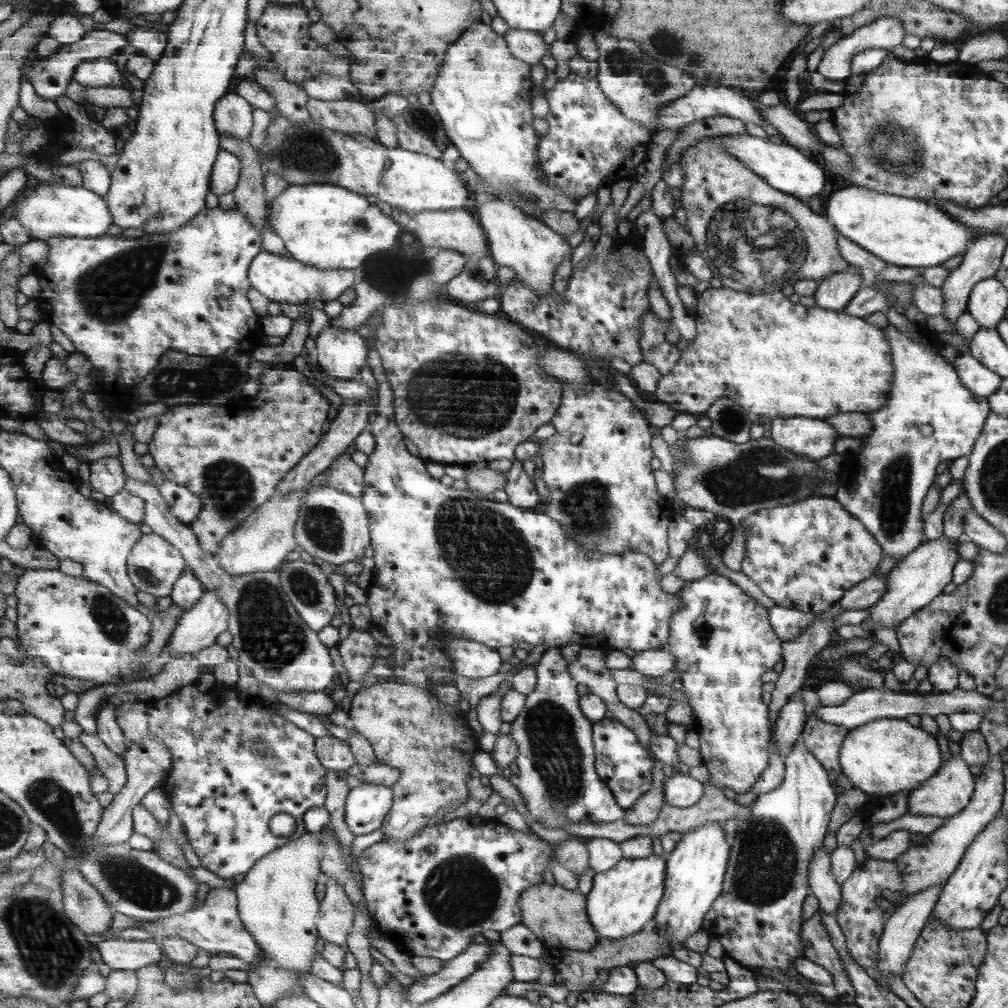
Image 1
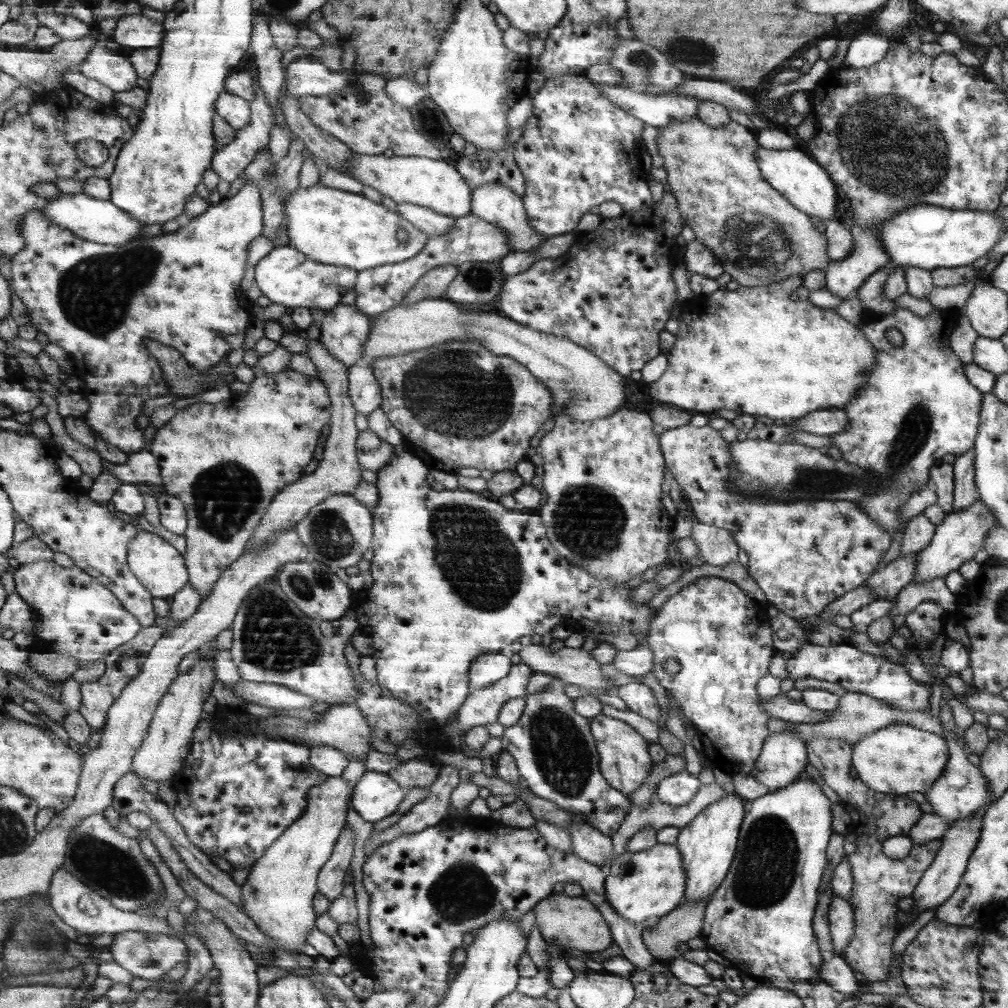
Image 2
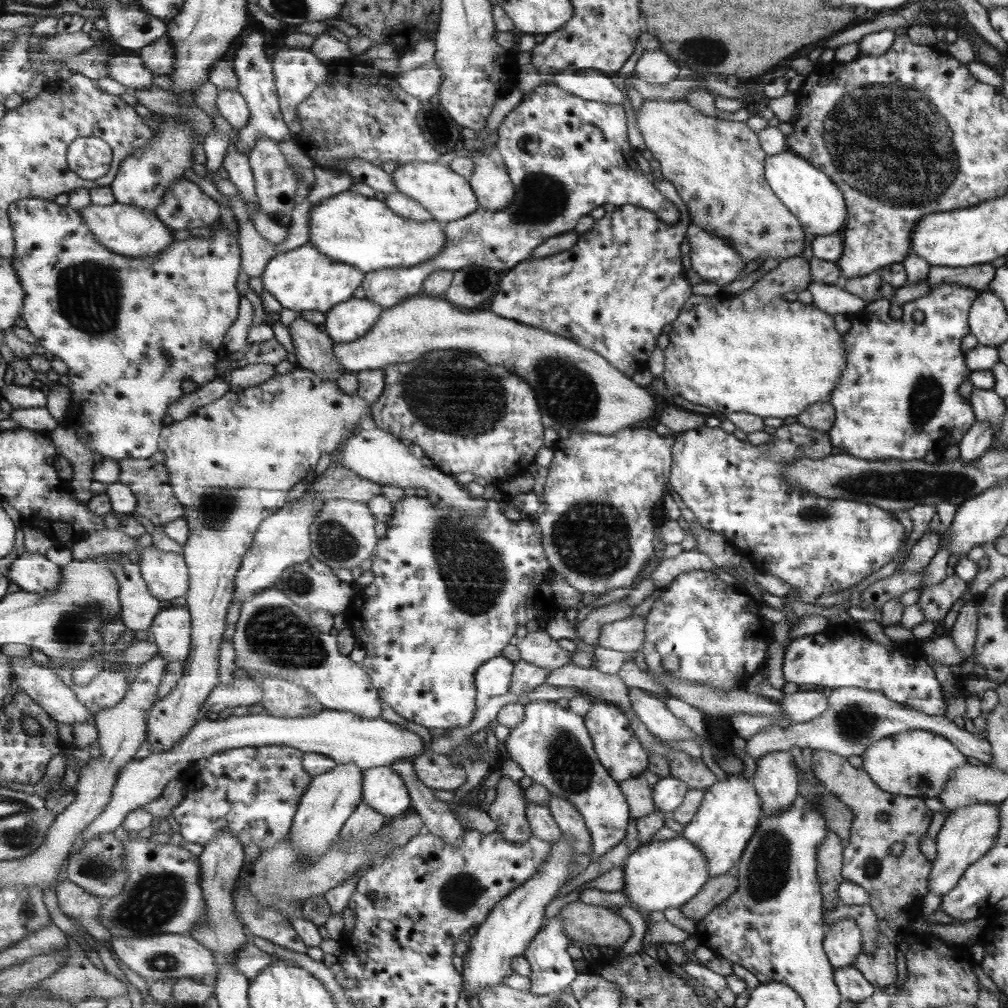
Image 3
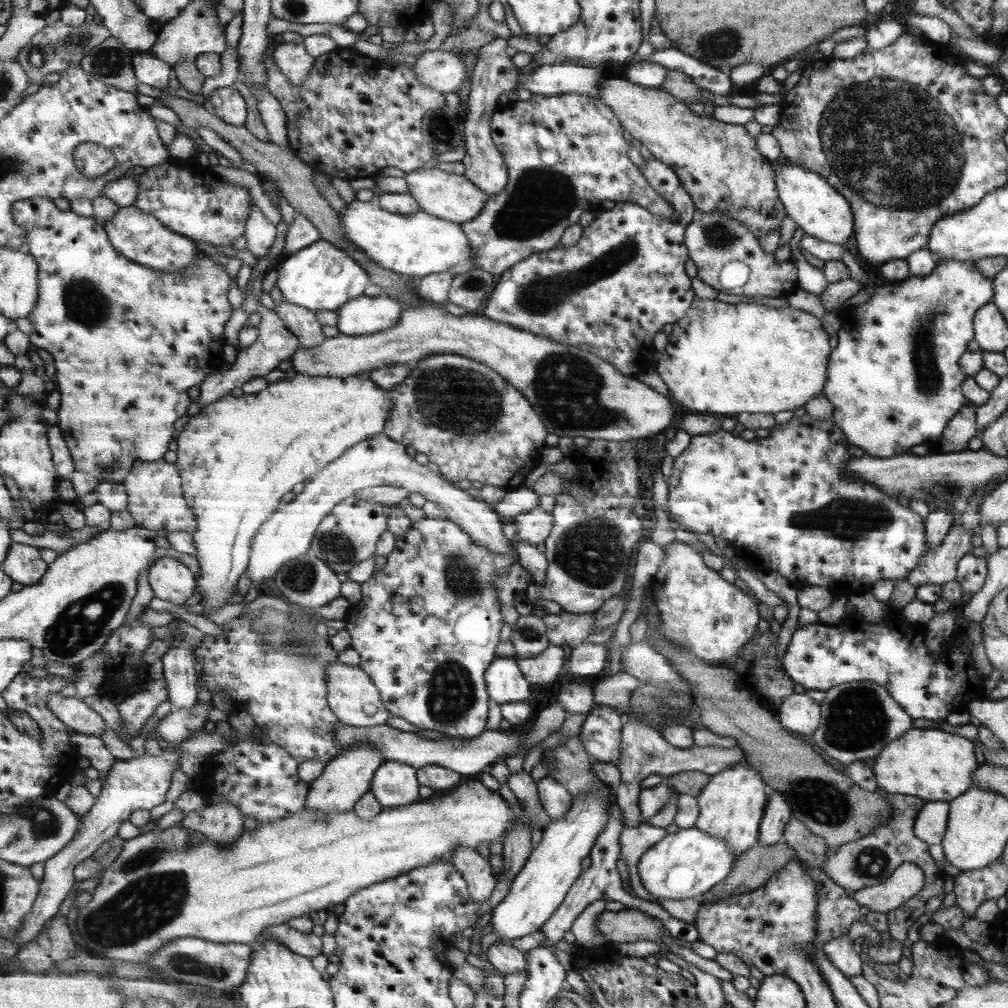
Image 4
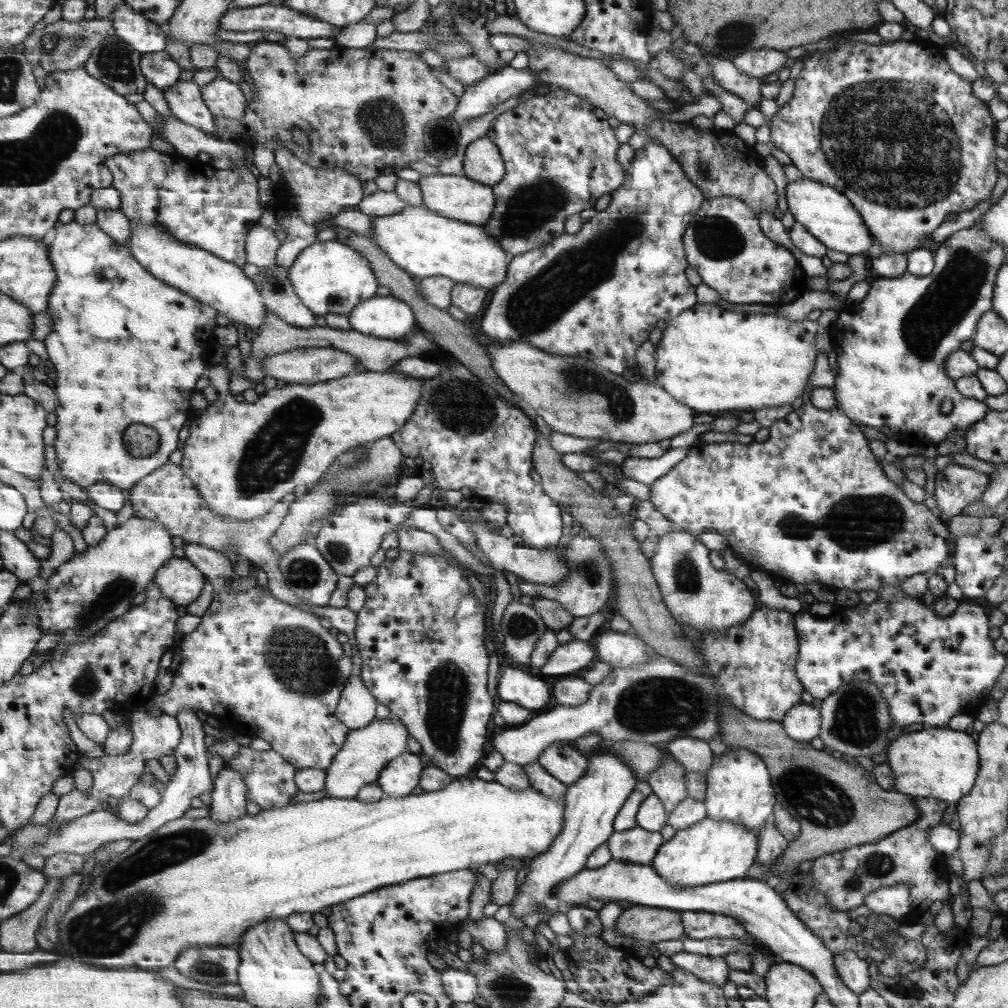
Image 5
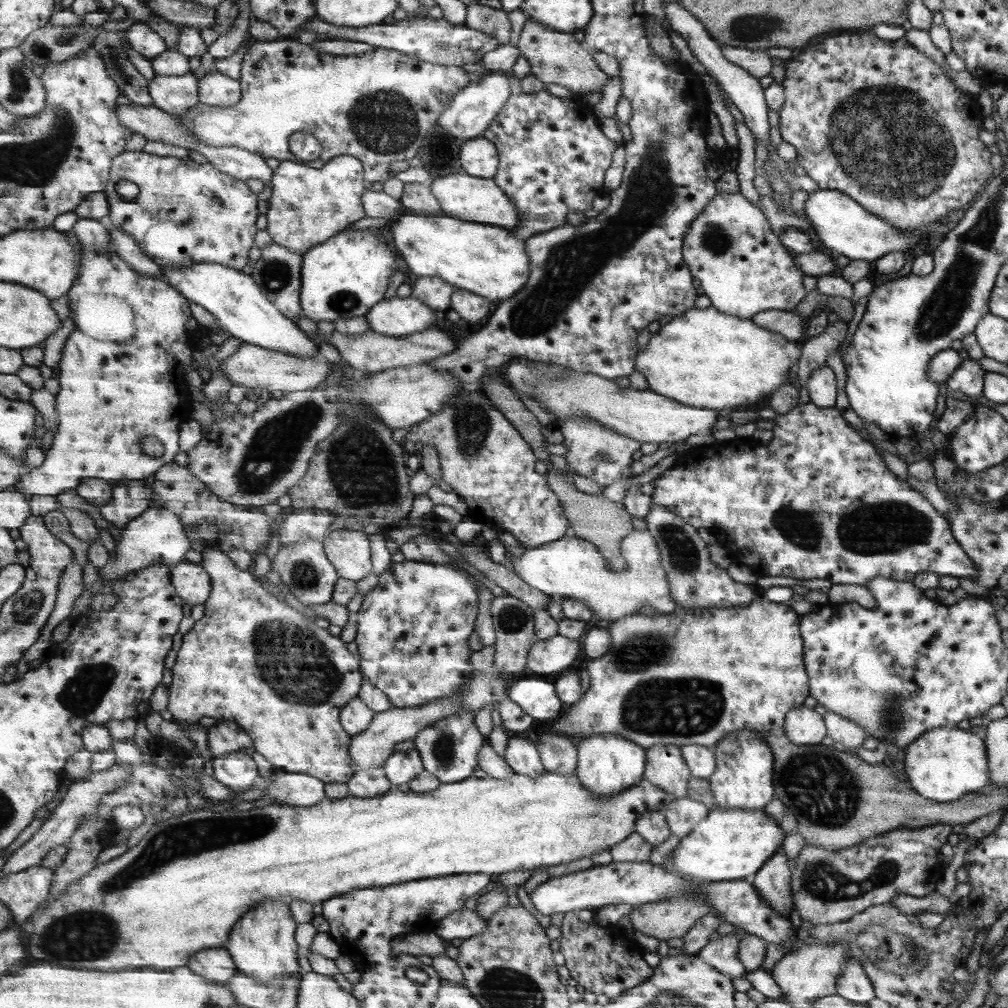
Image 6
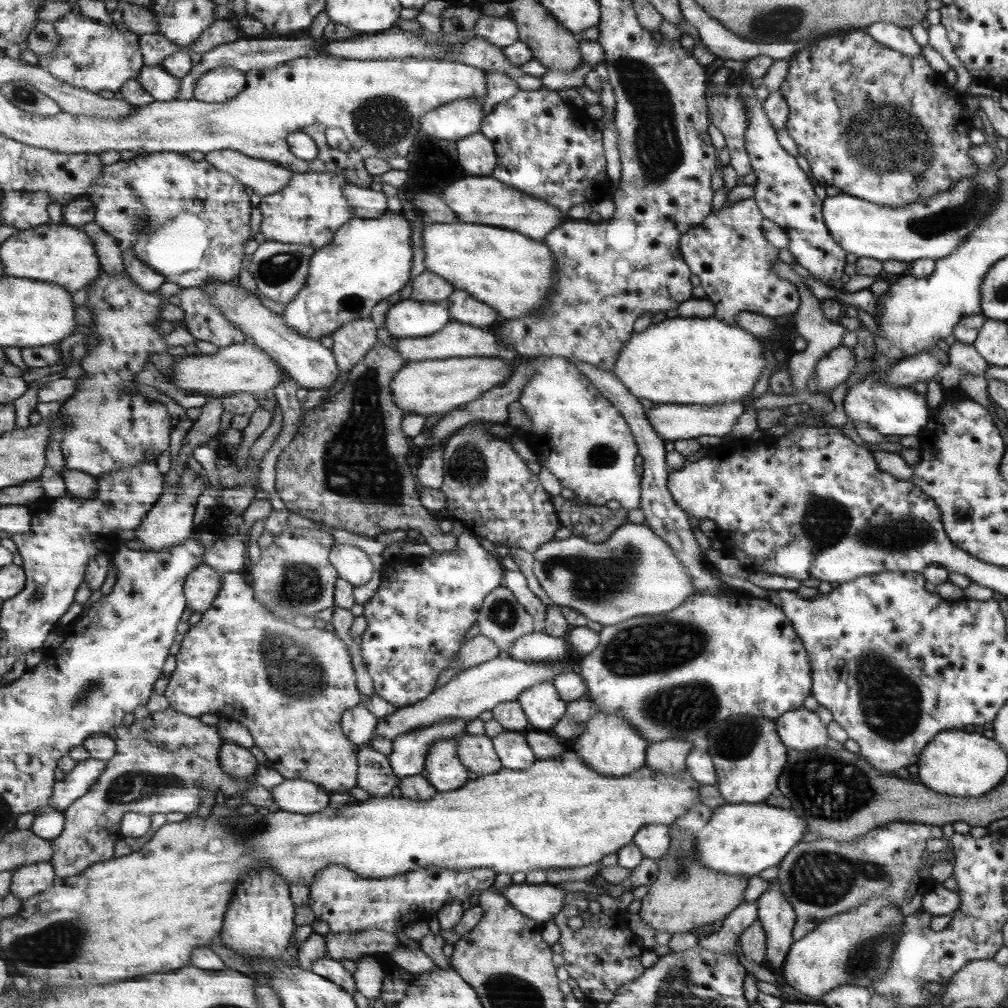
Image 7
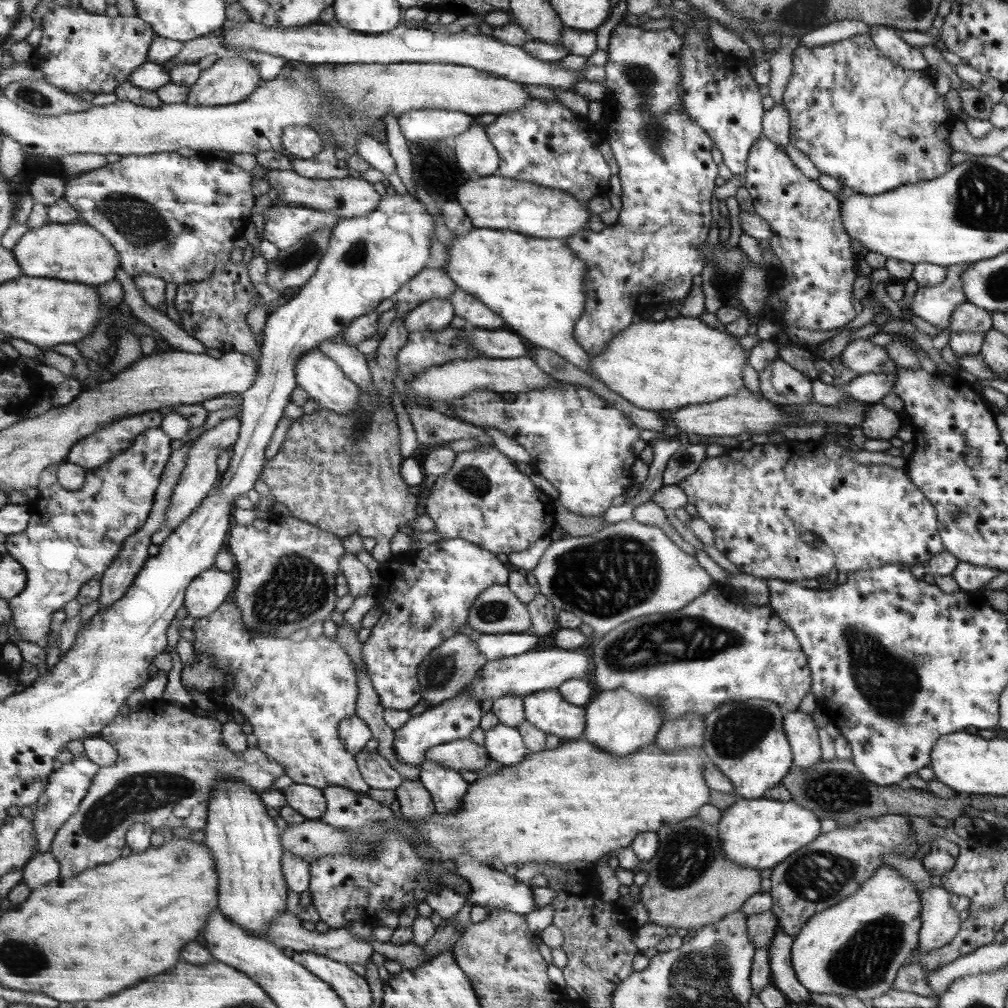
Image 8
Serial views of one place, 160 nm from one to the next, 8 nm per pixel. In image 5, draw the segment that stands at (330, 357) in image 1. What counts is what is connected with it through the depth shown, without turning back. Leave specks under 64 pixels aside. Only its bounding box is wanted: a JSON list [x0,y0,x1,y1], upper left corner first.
[349,294,418,339]

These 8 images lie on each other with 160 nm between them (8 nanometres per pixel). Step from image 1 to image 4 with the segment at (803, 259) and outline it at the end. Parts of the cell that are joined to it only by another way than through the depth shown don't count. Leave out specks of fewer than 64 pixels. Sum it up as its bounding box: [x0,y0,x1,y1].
[597,74,786,239]

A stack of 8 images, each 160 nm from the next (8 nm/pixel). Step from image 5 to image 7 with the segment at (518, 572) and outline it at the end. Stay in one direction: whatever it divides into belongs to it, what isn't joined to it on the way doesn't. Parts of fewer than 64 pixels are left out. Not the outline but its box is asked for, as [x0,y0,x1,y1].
[534,522,695,627]

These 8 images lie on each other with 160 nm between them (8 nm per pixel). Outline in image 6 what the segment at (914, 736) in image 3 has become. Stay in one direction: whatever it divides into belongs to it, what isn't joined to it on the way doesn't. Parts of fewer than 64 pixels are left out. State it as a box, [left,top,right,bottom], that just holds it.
[903,728,989,803]

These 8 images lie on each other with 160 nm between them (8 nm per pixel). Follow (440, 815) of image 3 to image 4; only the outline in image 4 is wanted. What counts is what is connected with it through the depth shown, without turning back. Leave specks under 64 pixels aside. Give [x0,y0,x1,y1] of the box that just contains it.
[450,847,500,903]

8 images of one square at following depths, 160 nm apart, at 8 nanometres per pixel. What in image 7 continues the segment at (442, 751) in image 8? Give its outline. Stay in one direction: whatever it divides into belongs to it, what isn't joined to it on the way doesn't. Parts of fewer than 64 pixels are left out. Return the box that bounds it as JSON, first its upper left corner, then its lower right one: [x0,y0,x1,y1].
[458,734,504,776]

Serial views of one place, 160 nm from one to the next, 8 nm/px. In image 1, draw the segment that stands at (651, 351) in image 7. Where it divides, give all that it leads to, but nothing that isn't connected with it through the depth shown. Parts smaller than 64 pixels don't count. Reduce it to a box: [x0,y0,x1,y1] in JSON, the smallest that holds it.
[653,286,893,419]

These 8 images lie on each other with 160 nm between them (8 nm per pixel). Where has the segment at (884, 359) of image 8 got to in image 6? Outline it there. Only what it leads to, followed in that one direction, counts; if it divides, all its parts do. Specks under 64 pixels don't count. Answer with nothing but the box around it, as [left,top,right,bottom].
[806,366,836,408]

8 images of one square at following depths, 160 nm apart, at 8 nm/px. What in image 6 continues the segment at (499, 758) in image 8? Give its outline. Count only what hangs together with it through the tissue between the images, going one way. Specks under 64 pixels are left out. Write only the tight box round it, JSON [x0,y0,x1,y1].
[505,735,545,778]

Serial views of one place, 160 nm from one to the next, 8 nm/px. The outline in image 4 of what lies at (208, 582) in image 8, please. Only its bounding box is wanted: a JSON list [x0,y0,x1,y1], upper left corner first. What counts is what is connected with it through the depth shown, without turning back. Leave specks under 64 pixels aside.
[149,558,198,605]

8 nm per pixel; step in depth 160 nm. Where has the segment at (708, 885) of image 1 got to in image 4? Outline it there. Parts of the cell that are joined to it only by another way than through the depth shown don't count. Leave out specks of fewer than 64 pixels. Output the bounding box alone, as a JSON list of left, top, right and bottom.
[694,762,768,856]

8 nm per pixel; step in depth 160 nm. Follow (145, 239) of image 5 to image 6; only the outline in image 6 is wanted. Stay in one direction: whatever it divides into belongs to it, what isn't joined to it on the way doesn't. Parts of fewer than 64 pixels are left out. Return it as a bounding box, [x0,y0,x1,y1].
[161,263,319,357]

